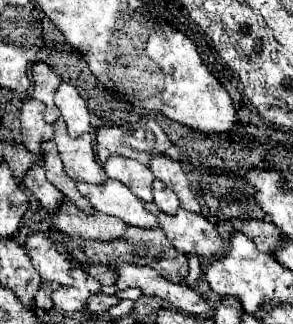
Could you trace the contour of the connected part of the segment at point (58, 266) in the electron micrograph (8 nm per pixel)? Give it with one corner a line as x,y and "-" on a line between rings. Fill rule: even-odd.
42,232
30,234
26,240
26,250
34,268
40,272
42,280
46,282
54,280
62,286
72,286
72,276
70,276
72,262
56,250
50,238
46,238

